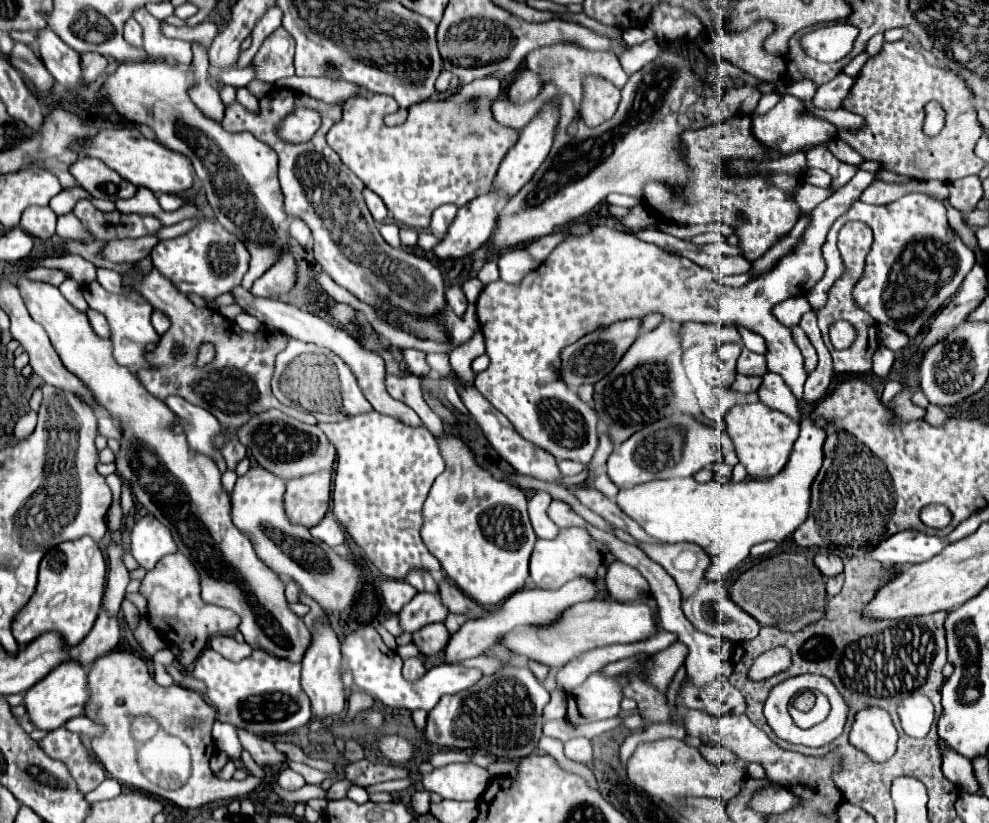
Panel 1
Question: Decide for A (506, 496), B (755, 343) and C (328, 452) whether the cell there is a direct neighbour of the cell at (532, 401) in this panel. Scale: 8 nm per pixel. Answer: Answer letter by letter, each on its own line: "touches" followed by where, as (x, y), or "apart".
A: apart
B: touches (754, 332)
C: apart

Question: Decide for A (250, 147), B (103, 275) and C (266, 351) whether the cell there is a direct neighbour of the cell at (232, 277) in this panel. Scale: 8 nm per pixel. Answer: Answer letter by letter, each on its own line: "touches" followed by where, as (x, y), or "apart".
A: touches (243, 244)
B: apart
C: touches (170, 282)

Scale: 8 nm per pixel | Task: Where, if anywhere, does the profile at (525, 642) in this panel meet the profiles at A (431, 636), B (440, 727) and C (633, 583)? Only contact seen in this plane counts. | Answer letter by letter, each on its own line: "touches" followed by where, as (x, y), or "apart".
A: apart
B: touches (506, 649)
C: touches (624, 601)

